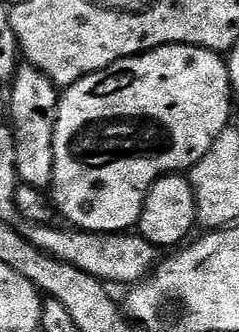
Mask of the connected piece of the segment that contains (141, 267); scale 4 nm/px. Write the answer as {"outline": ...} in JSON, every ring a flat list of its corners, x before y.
{"outline":[[19,220,16,228,37,249,49,253,57,261,67,261,72,267,97,277,103,283,133,287,143,277,150,276,159,260,159,250,152,242,146,241,137,232,124,233,84,233,66,229,50,229,49,224,33,225,31,221]]}

